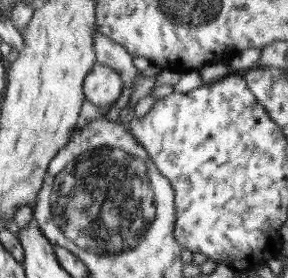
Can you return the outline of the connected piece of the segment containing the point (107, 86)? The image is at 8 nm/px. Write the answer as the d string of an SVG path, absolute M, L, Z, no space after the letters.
M96 61L85 77L83 87L87 101L91 101L95 107L105 110L107 105L115 103L119 99L125 83L113 67L107 67Z

